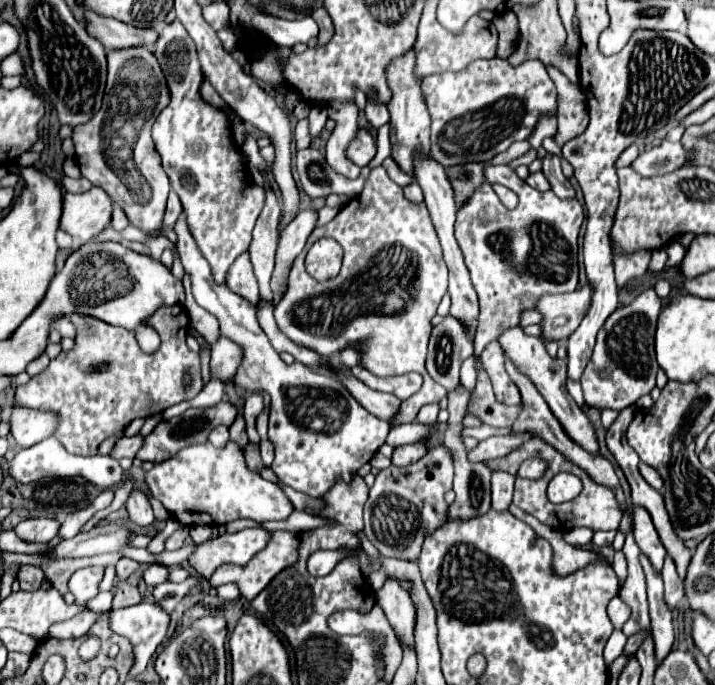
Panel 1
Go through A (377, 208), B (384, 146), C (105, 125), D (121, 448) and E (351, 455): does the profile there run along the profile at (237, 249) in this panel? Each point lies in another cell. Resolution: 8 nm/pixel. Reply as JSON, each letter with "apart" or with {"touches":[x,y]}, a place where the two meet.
{"A":"apart","B":"apart","C":{"touches":[157,115]},"D":"apart","E":{"touches":[200,252]}}

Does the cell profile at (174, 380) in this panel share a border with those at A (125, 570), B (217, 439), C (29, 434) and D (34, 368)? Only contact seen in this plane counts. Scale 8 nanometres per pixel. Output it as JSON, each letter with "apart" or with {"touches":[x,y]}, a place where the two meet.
{"A":"apart","B":"apart","C":{"touches":[42,409]},"D":{"touches":[42,370]}}

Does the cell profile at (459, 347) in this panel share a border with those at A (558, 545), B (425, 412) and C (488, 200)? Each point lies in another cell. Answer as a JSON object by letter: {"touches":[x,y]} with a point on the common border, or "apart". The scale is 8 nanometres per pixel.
{"A":"apart","B":"apart","C":{"touches":[473,346]}}

